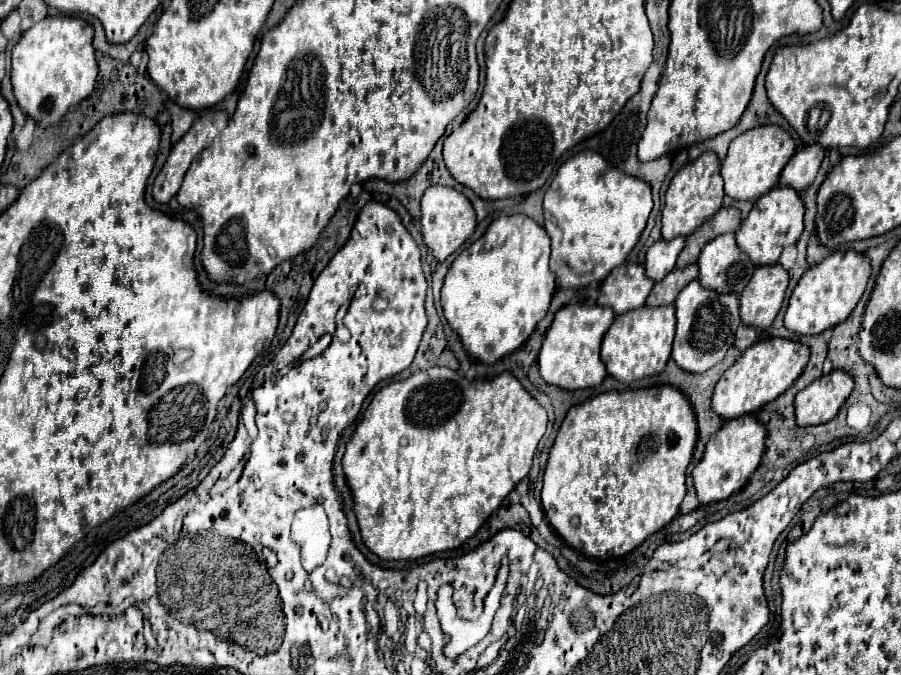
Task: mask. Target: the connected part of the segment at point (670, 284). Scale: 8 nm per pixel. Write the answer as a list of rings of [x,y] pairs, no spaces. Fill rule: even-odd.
[[[689,264],[685,268],[671,270],[661,282],[655,284],[655,288],[651,290],[651,294],[647,298],[647,306],[655,308],[655,306],[661,306],[661,304],[673,304],[677,294],[697,276],[699,276],[697,264]]]

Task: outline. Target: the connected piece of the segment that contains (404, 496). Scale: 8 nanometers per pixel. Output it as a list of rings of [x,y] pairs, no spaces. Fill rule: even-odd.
[[[429,368],[429,370],[421,370],[413,376],[409,376],[407,380],[399,380],[399,382],[391,382],[391,384],[383,386],[373,396],[369,408],[363,414],[363,420],[357,424],[355,434],[351,436],[345,456],[343,456],[343,470],[345,470],[347,482],[351,486],[353,498],[355,498],[355,514],[357,514],[357,522],[359,522],[365,544],[377,556],[381,556],[385,560],[417,560],[417,558],[423,558],[423,556],[429,556],[435,552],[443,552],[443,550],[461,546],[501,506],[503,498],[529,474],[535,448],[537,448],[541,436],[545,434],[545,428],[547,428],[547,412],[521,386],[521,382],[511,372],[503,372],[503,374],[495,376],[493,380],[467,380],[467,378],[461,378],[461,374],[451,368]]]

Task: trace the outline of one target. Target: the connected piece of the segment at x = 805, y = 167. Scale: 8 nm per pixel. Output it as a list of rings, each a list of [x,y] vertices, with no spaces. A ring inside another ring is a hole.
[[[809,144],[799,148],[793,158],[787,162],[781,172],[781,186],[791,186],[797,192],[803,192],[817,176],[817,170],[825,158],[825,148],[819,144]]]

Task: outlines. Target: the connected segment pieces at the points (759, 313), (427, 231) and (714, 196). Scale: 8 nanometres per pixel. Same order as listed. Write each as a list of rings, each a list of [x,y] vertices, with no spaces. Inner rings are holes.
[[[781,264],[759,266],[739,296],[741,320],[753,328],[769,328],[775,320],[785,290],[789,274]]]
[[[429,186],[421,198],[421,228],[423,240],[433,250],[433,256],[443,262],[449,254],[453,254],[475,230],[475,210],[471,202],[457,190],[449,186]]]
[[[705,152],[695,162],[687,162],[671,180],[667,194],[665,194],[665,208],[663,208],[663,238],[673,240],[675,236],[689,236],[697,226],[701,226],[707,218],[711,218],[719,208],[723,200],[723,180],[719,174],[721,162],[717,160],[717,154]]]

